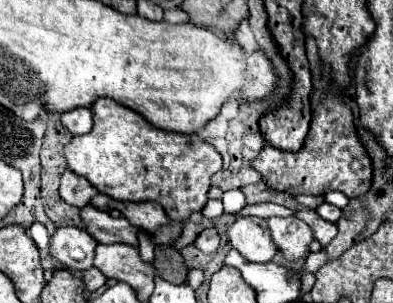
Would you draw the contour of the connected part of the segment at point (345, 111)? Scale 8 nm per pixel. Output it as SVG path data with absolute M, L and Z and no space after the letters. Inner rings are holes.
M323 94L321 102L315 110L315 118L311 122L311 130L305 140L305 148L299 154L281 152L273 146L265 146L253 166L263 174L267 184L277 192L287 194L311 194L321 196L331 190L343 192L347 198L357 198L365 194L371 186L371 160L361 146L355 126L353 114L349 106L337 102L339 96Z

